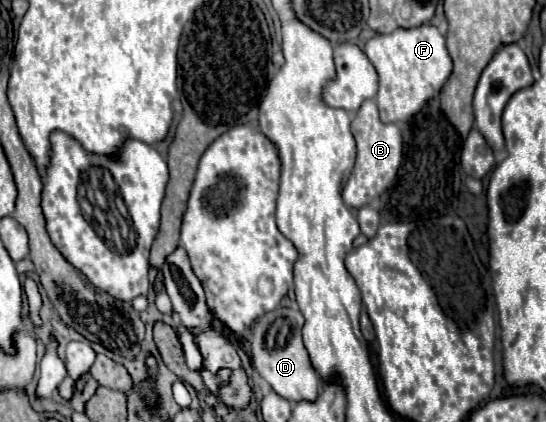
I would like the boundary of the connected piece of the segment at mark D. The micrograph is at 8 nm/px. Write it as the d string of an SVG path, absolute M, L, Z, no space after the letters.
M278 307L254 323L252 337L250 337L252 361L254 361L258 375L280 397L284 397L292 403L316 401L318 391L320 391L320 377L312 369L310 359L308 359L308 351L302 343L302 325L304 325L304 317L300 311Z

